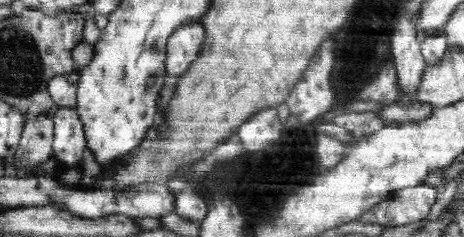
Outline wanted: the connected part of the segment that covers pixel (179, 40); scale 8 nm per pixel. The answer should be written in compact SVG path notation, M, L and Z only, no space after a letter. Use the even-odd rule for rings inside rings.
M189 22L169 35L166 48L166 72L169 77L186 74L197 59L205 40L201 22Z

